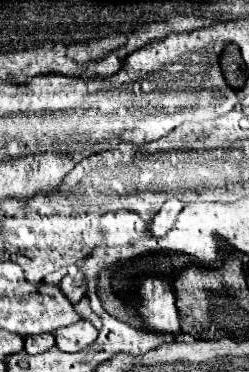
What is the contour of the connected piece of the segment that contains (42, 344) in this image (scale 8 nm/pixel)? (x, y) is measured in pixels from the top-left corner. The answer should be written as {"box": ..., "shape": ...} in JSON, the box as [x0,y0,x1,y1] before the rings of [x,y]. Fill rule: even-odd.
{"box":[24,334,56,354],"shape":[[[40,334],[40,336],[26,336],[24,340],[24,350],[28,354],[42,354],[50,350],[56,344],[54,334]]]}

